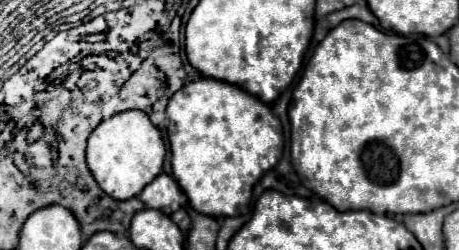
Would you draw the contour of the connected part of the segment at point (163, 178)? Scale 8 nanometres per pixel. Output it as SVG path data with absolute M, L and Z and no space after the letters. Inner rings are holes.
M161 173L159 177L155 177L139 195L139 199L145 203L145 207L149 209L157 209L165 215L175 213L177 209L181 209L187 203L185 193L179 189L179 185L175 183L175 179L171 175Z

